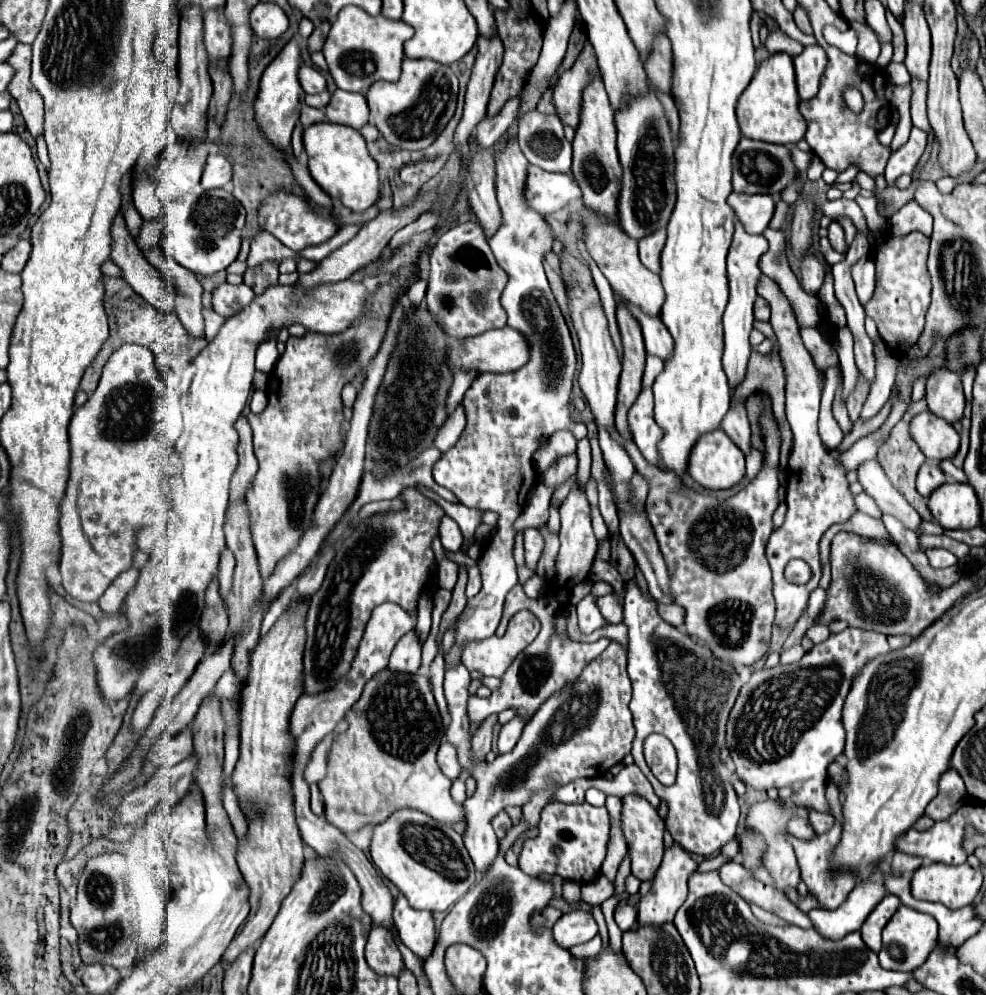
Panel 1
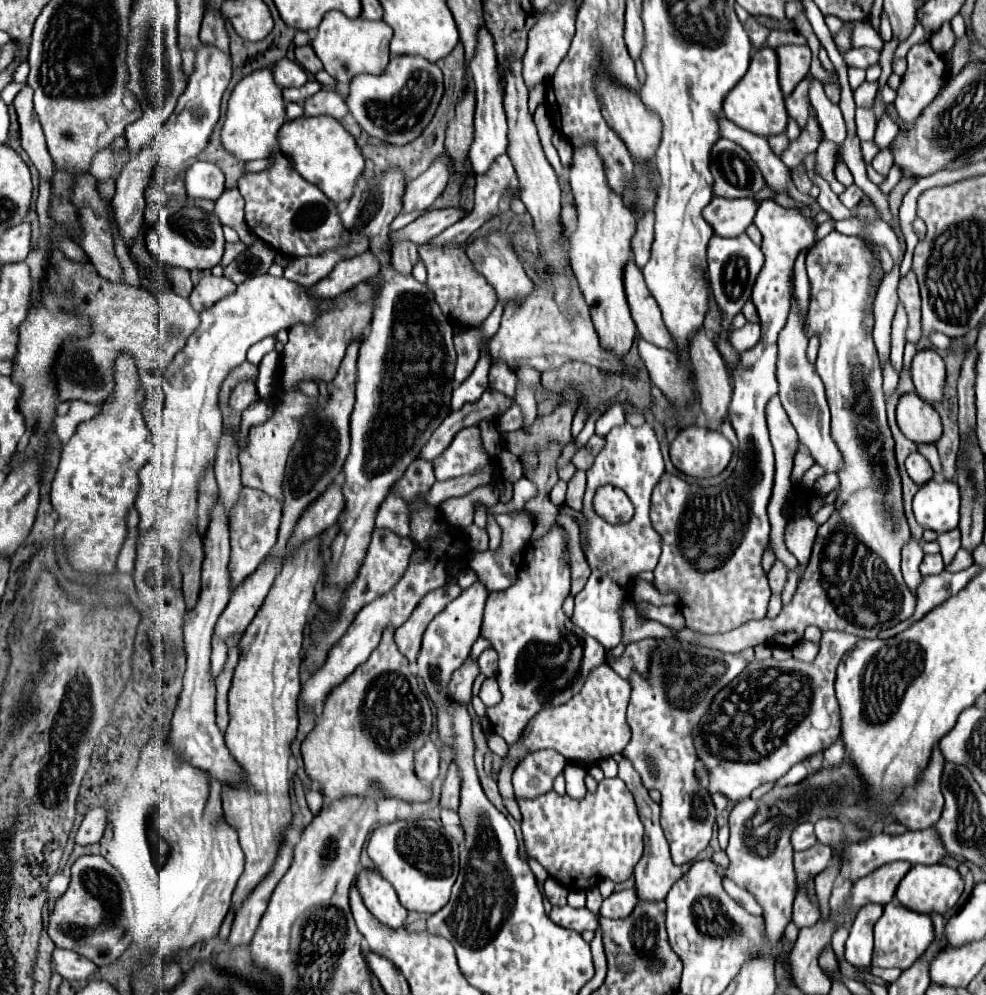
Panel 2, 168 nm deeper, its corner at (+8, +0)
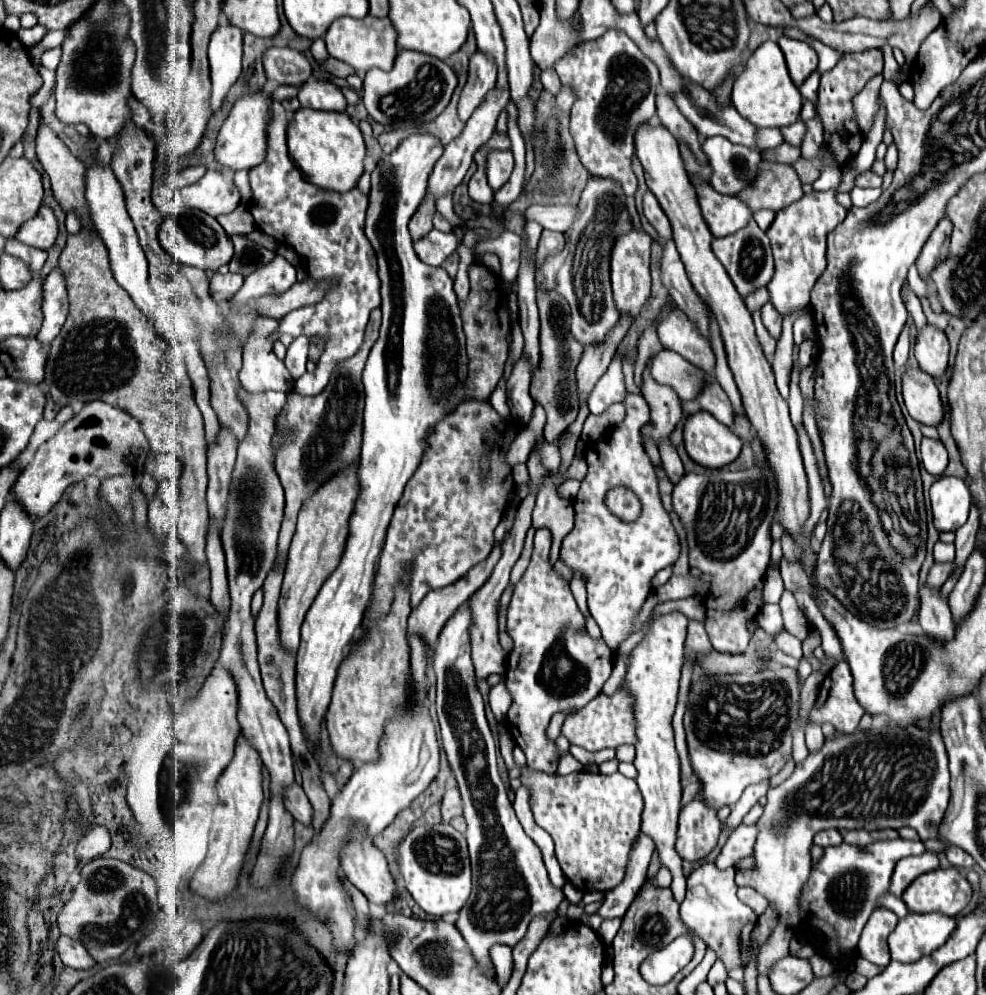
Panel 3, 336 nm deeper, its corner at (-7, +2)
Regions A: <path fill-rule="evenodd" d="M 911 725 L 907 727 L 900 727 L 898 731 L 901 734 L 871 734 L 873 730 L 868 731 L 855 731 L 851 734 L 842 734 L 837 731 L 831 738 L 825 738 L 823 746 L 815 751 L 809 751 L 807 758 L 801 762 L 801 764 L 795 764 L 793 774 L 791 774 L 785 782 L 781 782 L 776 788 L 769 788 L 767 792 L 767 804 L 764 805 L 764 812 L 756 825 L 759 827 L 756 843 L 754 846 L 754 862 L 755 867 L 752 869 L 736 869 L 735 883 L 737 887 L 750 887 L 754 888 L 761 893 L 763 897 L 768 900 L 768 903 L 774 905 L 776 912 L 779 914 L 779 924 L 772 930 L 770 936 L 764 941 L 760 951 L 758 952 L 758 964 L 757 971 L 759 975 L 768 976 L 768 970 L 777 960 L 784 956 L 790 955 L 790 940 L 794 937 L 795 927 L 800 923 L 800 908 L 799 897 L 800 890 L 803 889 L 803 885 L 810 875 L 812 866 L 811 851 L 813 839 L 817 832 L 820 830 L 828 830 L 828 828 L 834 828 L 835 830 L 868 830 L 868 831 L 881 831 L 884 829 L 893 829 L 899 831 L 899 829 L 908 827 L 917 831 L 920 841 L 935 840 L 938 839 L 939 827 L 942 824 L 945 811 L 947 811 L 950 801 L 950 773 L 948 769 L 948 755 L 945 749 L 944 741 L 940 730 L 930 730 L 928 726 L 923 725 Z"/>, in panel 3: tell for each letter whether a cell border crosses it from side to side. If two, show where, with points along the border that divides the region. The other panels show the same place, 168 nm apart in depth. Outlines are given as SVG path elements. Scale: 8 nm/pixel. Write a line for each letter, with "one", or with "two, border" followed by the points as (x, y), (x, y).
A: one

